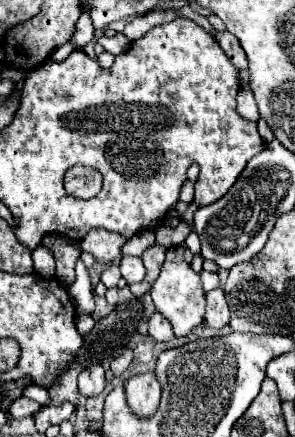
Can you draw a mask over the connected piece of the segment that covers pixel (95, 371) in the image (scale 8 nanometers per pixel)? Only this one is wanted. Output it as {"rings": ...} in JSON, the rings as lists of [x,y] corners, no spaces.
{"rings":[[[102,364],[88,366],[80,376],[78,376],[78,388],[84,396],[96,396],[104,390],[106,378],[104,378],[104,368]]]}

